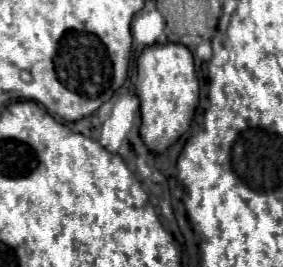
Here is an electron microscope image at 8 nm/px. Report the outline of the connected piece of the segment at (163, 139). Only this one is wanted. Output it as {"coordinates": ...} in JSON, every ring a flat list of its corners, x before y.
{"coordinates":[[156,44,144,48,138,58,136,94,140,98,142,114,140,138,150,152,162,154,188,130,198,104,198,80,192,52,182,44]]}

